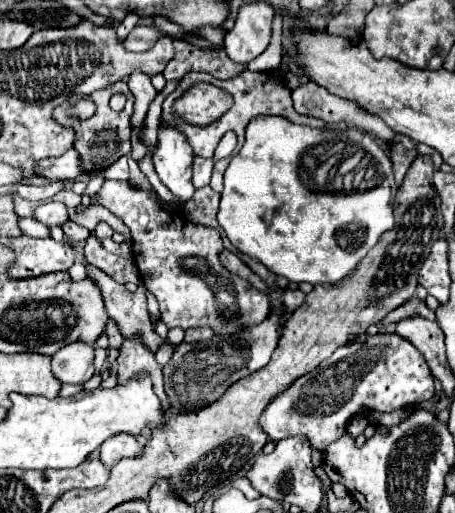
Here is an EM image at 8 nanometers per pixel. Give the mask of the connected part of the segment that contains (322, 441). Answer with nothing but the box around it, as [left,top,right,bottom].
[260,334,434,450]

